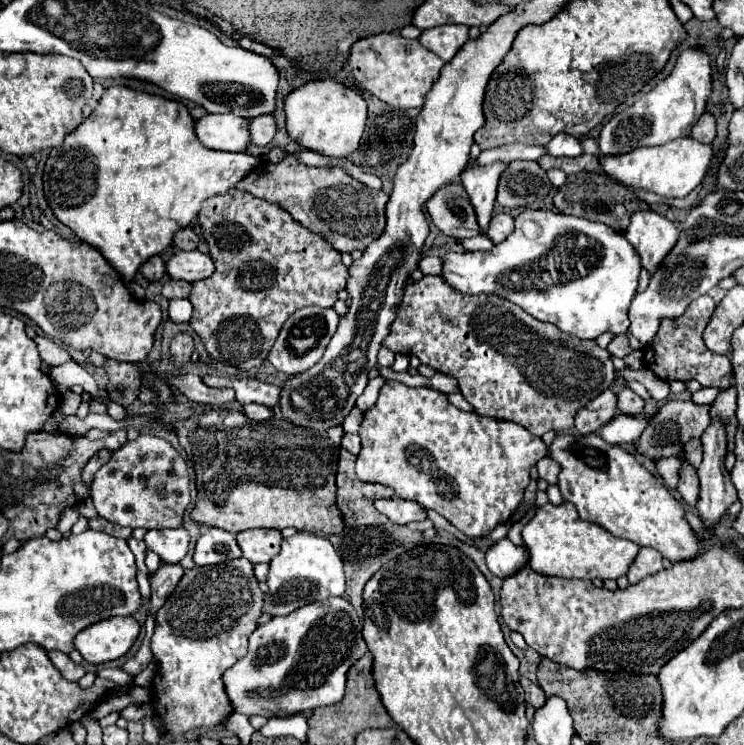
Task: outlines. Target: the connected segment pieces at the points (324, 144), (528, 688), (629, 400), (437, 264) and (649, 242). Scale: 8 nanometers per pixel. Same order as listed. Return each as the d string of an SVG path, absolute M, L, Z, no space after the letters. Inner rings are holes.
M315 80L295 88L283 100L285 126L289 138L307 150L319 152L329 158L345 158L359 148L365 130L367 102L355 90L335 80Z
M521 678L521 686L523 686L523 690L525 690L525 702L527 702L527 704L531 704L535 710L545 704L547 696L543 694L543 690L541 690L537 684L529 682L527 678Z
M625 386L625 388L617 394L617 398L619 398L619 412L629 414L629 416L637 416L637 414L643 412L645 400L643 400L641 396L637 396L629 386Z
M425 256L421 258L419 268L423 274L439 274L439 270L443 270L443 260L439 256Z
M639 210L631 216L625 238L639 254L641 266L653 274L675 246L679 230L671 220L665 220L665 216L653 210Z

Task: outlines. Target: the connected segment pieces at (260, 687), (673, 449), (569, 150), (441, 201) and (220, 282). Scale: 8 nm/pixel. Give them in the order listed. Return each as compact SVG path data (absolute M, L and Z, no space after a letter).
M345 598L313 602L295 614L271 618L251 634L247 656L223 674L233 710L273 718L337 704L345 692L347 670L367 652L361 628L361 618Z
M669 400L649 418L647 428L633 442L633 448L651 460L661 460L667 456L683 456L683 446L687 444L687 440L701 438L709 424L711 424L709 406L699 406L691 400L687 400L687 402L685 400Z
M557 134L549 142L547 148L549 148L551 156L581 156L583 154L581 140L577 140L575 136L569 136L569 134Z
M451 182L437 190L427 202L427 212L433 224L449 238L463 240L479 234L475 210L461 184Z
M233 188L223 196L205 200L199 212L199 224L205 240L209 242L215 274L193 284L189 294L193 316L189 324L215 362L223 362L239 370L259 368L289 314L309 304L331 308L337 300L337 292L347 284L347 268L341 262L341 254L329 246L329 242L323 242L319 234L311 234L311 230L299 226L299 222L295 222L283 208L267 200L259 200L253 194Z

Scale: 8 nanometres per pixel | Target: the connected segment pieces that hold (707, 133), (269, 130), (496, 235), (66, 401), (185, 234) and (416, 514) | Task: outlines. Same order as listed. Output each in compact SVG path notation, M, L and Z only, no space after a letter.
M705 112L699 118L699 122L693 126L691 138L695 138L697 142L703 142L703 144L711 144L715 140L715 118L709 112Z
M263 114L259 118L249 118L251 122L251 144L267 146L271 138L275 136L275 120L269 114Z
M501 212L501 214L493 216L493 220L489 224L489 230L487 230L487 236L495 244L499 244L499 242L503 242L511 234L511 230L515 230L515 220L509 214Z
M71 392L60 397L59 406L65 415L75 415L81 402L82 396Z
M181 228L177 234L175 234L175 248L179 250L195 250L197 244L199 244L199 238L197 234L191 230L191 228Z
M403 498L375 500L375 508L395 524L409 524L413 520L425 520L427 518L425 506L419 506L417 502L403 500Z

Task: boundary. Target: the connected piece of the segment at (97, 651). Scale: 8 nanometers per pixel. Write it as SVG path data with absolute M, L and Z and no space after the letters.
M119 616L87 626L87 630L75 638L75 648L89 664L103 664L121 658L133 646L137 636L139 622L133 616Z

